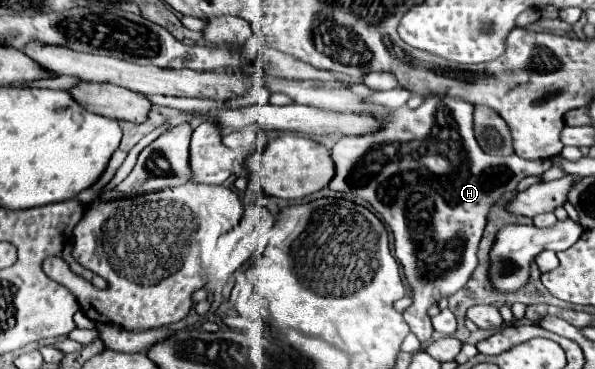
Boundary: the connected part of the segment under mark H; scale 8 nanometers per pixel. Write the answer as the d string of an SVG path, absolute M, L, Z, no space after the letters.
M428 93L424 95L424 101L418 109L400 107L394 121L384 125L380 131L358 137L342 137L332 149L336 173L328 187L332 191L344 193L348 193L350 187L354 195L366 199L376 209L376 213L384 219L394 235L394 255L404 269L406 285L412 295L412 305L402 315L410 325L410 331L420 339L420 343L430 341L434 333L428 309L440 299L460 291L478 267L478 245L486 227L488 209L502 193L516 189L520 179L528 175L542 175L552 165L550 159L530 161L518 155L486 155L476 143L472 131L472 111L474 107L460 97Z

